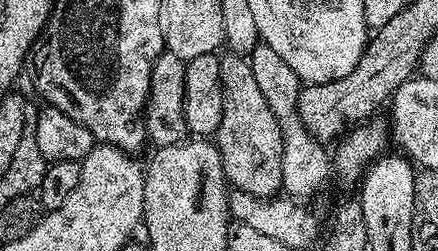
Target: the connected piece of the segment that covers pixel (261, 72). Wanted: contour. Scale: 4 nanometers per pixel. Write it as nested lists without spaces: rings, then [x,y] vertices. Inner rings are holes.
[[[262,41],[256,42],[249,54],[249,62],[261,94],[265,96],[265,101],[269,101],[269,109],[273,109],[273,113],[279,118],[283,134],[281,173],[284,184],[295,183],[296,196],[311,195],[314,191],[321,190],[326,185],[327,178],[333,175],[333,159],[328,148],[307,132],[299,117],[301,80],[297,73],[293,73],[293,69],[289,69],[289,65],[285,65],[284,59]]]

